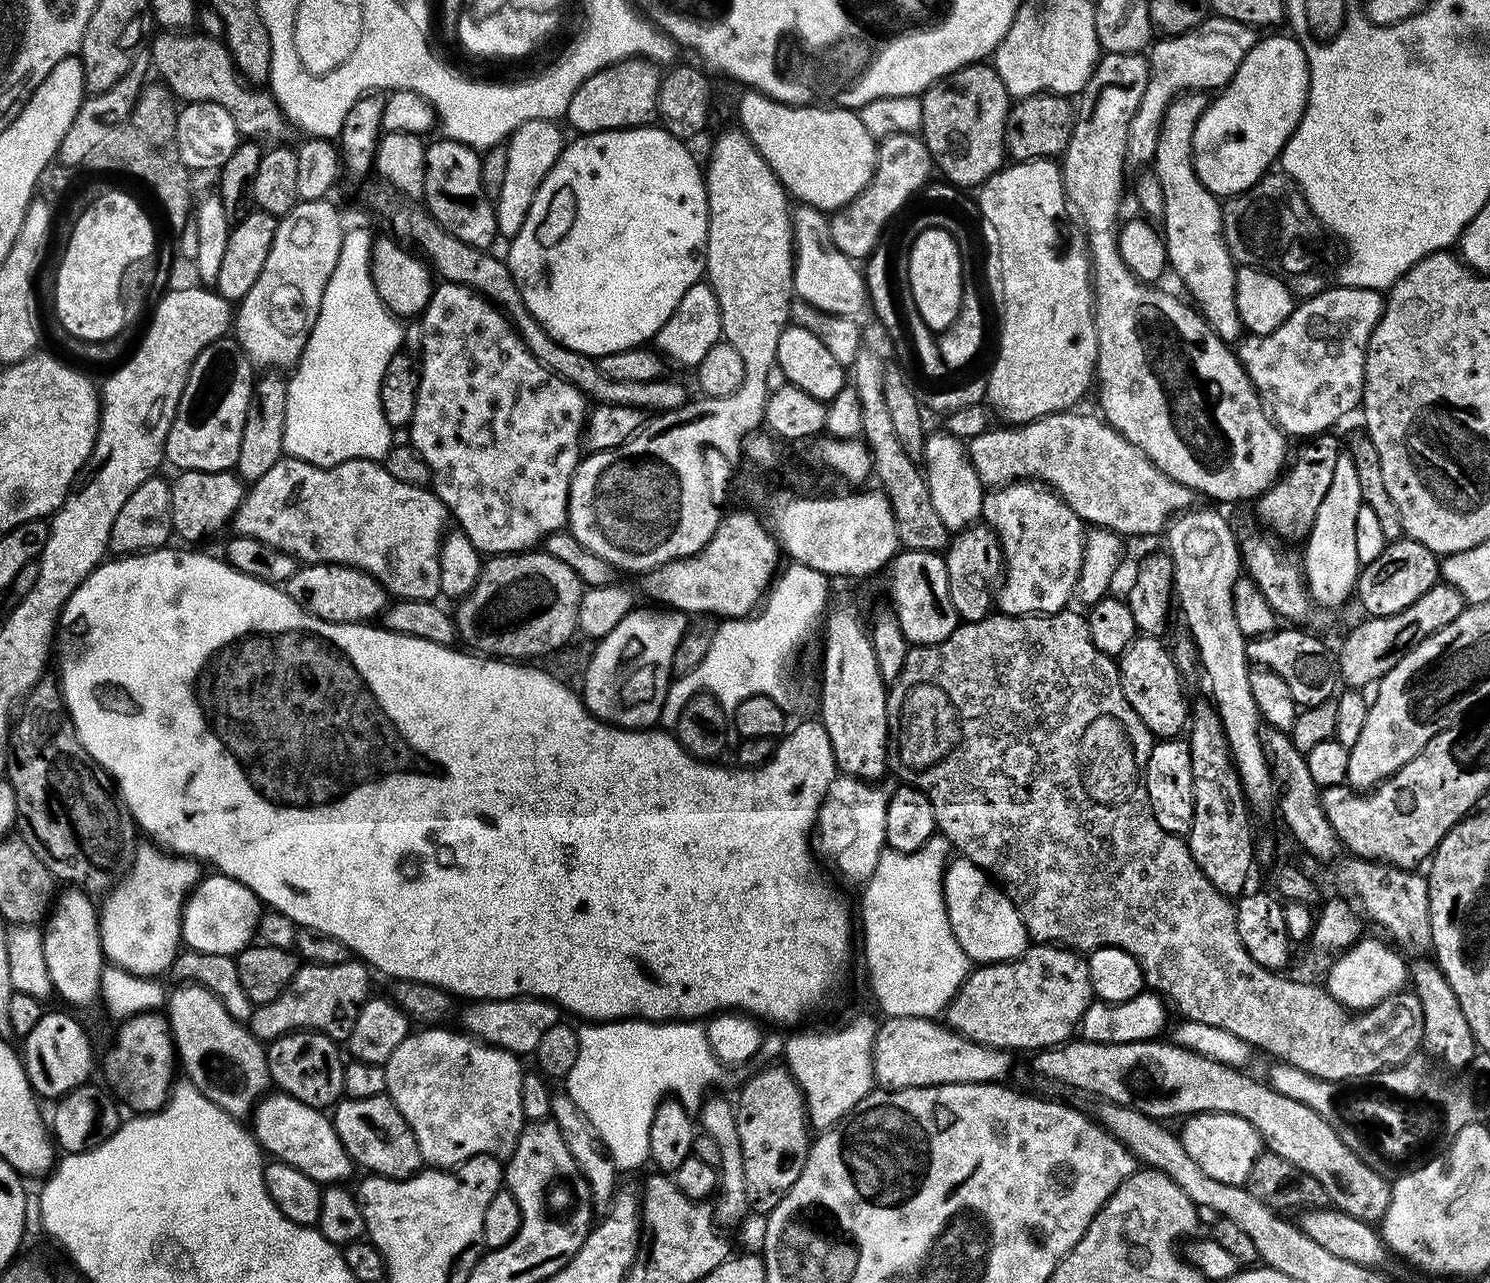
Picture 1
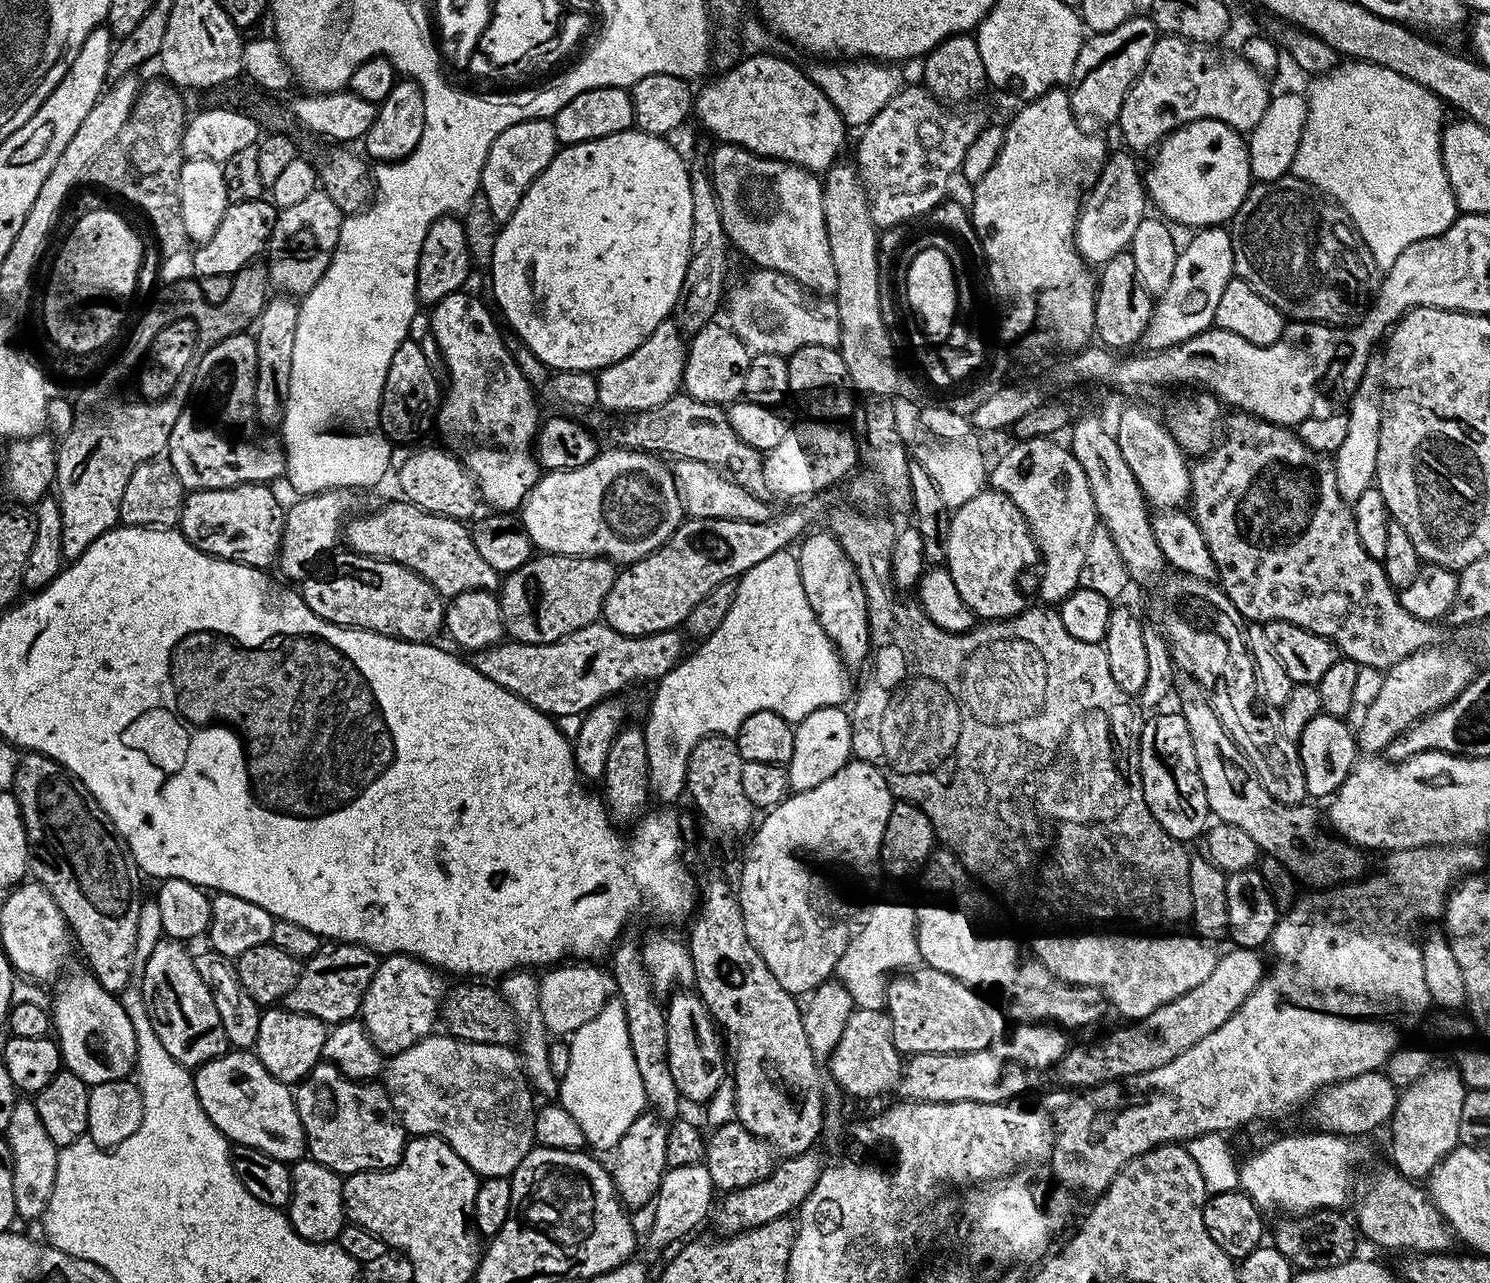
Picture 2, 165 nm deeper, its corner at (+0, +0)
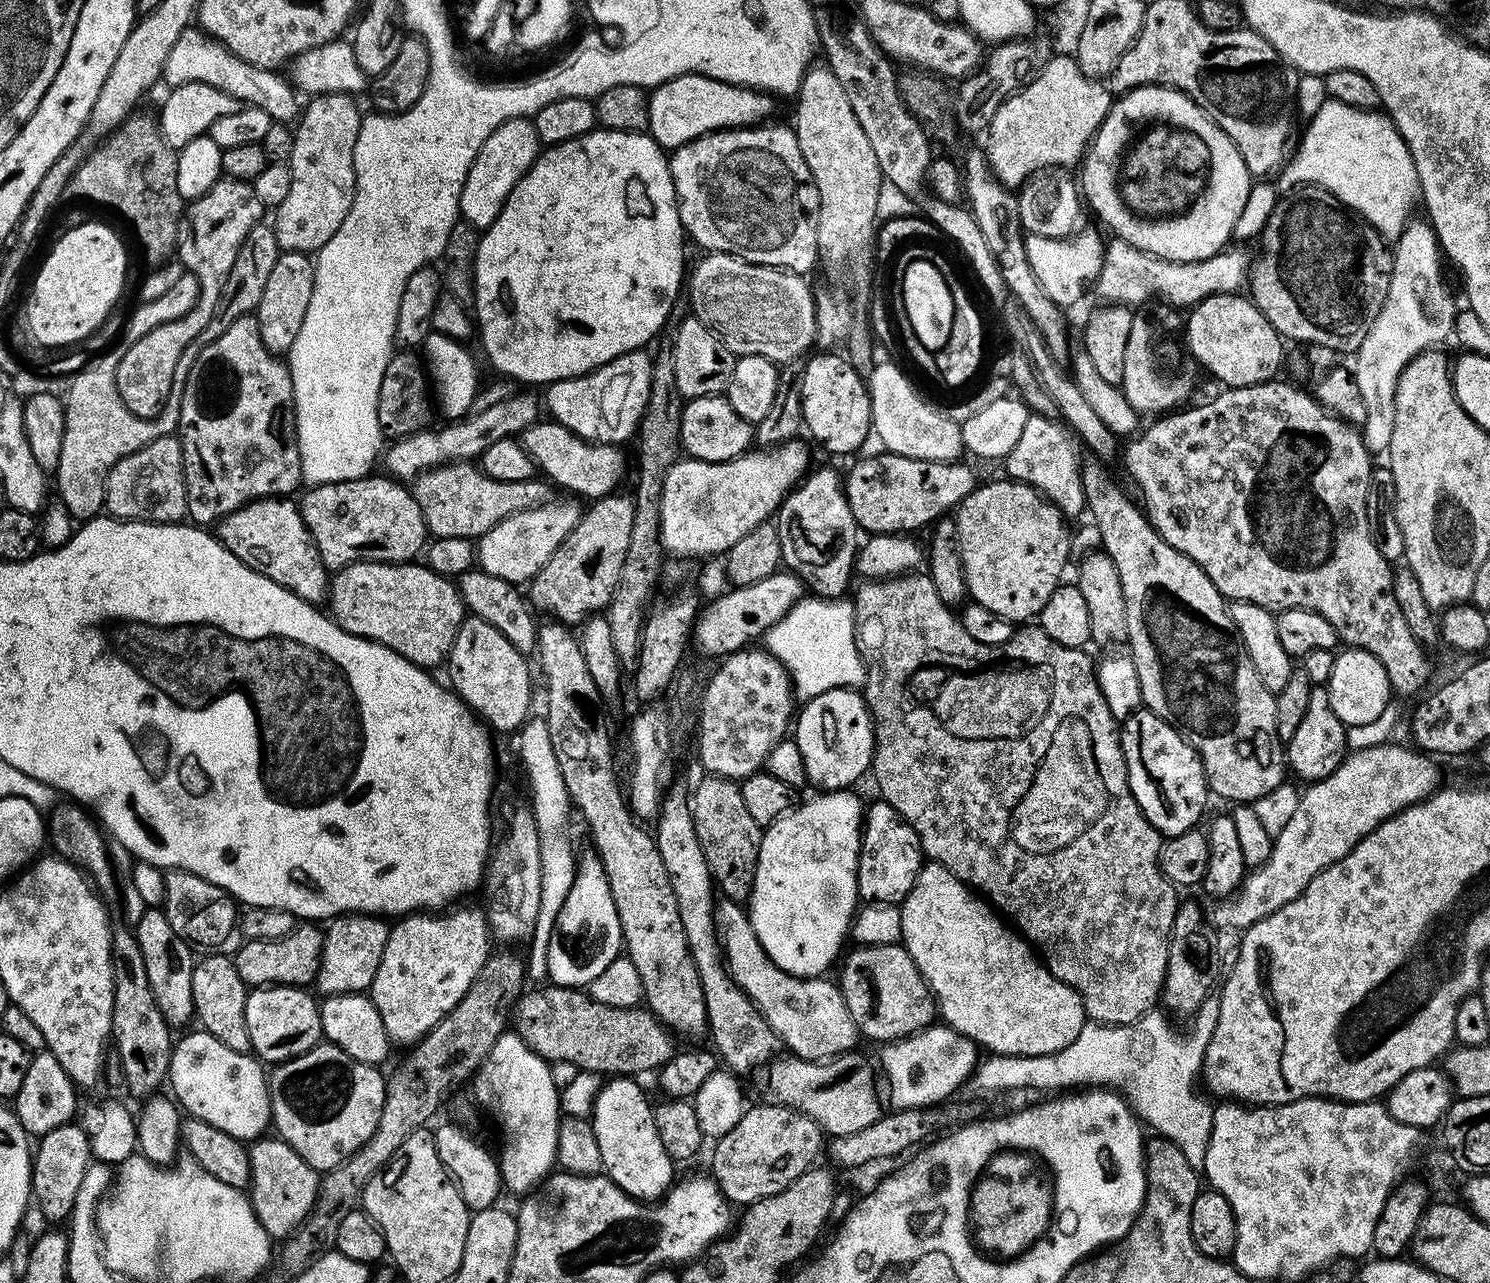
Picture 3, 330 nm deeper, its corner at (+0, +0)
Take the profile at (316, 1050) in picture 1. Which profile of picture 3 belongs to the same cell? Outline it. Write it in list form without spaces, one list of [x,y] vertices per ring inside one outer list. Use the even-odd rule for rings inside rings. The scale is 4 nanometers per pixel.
[[[274,984],[251,989],[246,998],[246,1030],[250,1034],[252,1052],[265,1065],[281,1064],[290,1058],[306,1054],[315,1044],[321,1043],[320,1004],[311,991],[302,988]]]

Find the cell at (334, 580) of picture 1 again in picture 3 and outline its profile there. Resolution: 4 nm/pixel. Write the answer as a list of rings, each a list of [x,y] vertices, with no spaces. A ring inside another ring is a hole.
[[[359,560],[347,564],[345,568],[335,569],[328,585],[326,604],[332,607],[331,619],[341,630],[386,646],[391,652],[402,654],[402,658],[425,670],[435,669],[435,664],[443,665],[447,661],[448,652],[454,646],[454,638],[466,615],[459,587],[449,577],[439,576],[434,569],[420,562],[383,564]]]

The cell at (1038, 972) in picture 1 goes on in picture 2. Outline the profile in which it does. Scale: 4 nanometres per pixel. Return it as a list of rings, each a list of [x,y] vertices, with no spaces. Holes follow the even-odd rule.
[[[916,966],[911,970],[901,971],[889,979],[887,986],[886,1011],[892,1023],[892,1041],[901,1054],[950,1054],[951,1052],[977,1052],[989,1050],[992,1044],[1003,1041],[1006,1036],[1004,1020],[1006,1016],[999,1007],[987,1000],[983,991],[963,984],[958,978],[942,970],[927,966]]]

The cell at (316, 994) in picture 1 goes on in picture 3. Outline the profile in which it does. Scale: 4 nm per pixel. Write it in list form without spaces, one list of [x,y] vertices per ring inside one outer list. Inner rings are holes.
[[[366,912],[333,915],[323,925],[322,958],[316,975],[315,991],[324,998],[355,992],[367,993],[374,982],[374,974],[378,974],[378,962],[382,962],[382,950],[386,950],[389,927],[385,917],[369,916]]]

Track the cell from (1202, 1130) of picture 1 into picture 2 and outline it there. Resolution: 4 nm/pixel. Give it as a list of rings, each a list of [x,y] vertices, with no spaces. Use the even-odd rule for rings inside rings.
[[[1377,1070],[1358,1074],[1358,1078],[1350,1078],[1346,1082],[1332,1084],[1329,1088],[1317,1092],[1307,1105],[1308,1116],[1315,1127],[1322,1132],[1334,1132],[1338,1136],[1364,1138],[1367,1132],[1376,1132],[1391,1121],[1400,1092],[1395,1082],[1383,1071]]]

